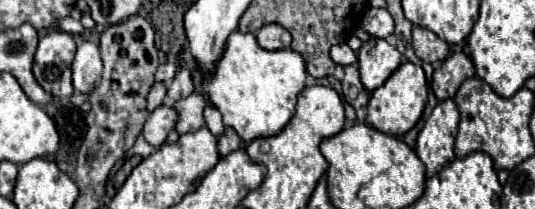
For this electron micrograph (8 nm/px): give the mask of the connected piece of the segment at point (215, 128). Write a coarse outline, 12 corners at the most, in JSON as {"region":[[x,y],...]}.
{"region":[[216,108],[204,112],[206,126],[214,136],[224,132],[222,114]]}

